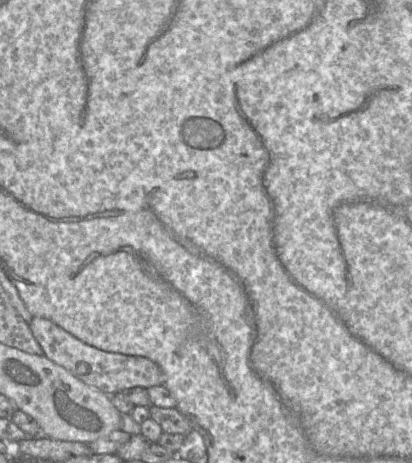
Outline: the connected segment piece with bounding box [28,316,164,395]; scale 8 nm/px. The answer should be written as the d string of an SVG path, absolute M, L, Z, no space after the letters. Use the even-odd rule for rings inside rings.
M33 316L28 325L33 337L48 359L70 371L85 384L107 395L121 392L126 388L142 387L148 389L164 383L164 375L159 365L148 358L99 350L80 341L52 321L42 317Z

